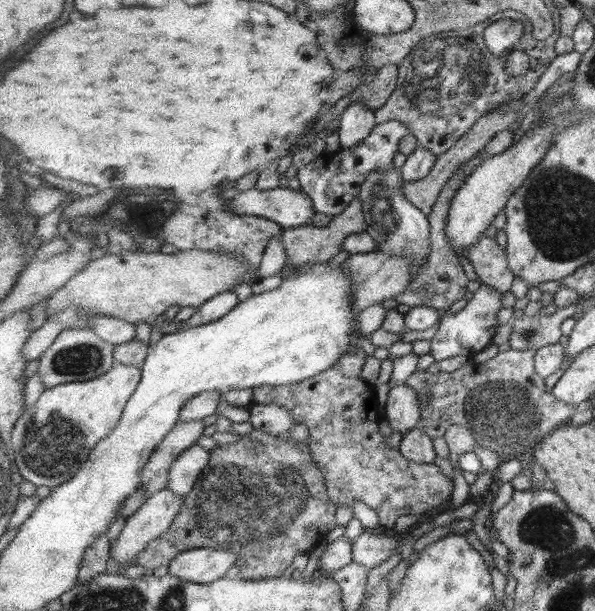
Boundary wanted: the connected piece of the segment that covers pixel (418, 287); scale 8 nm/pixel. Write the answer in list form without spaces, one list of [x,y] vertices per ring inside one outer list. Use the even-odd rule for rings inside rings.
[[[458,169],[448,179],[448,182],[444,184],[431,213],[427,215],[431,227],[430,241],[432,253],[428,263],[422,268],[421,272],[411,280],[408,287],[401,294],[393,298],[398,304],[406,304],[406,306],[410,307],[427,306],[443,311],[448,310],[454,302],[462,299],[465,295],[469,279],[465,276],[462,263],[460,263],[459,257],[455,254],[453,245],[447,240],[445,232],[452,198],[454,198],[456,191],[460,188],[460,181],[462,181],[462,172]]]

